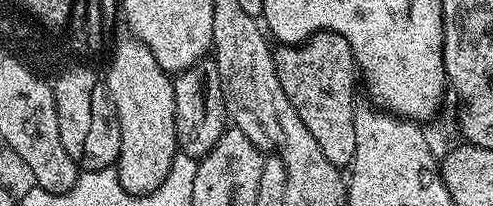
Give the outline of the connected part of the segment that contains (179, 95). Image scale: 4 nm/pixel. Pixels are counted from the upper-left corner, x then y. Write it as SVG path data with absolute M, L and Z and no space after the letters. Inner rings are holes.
M206 58L176 73L173 76L173 89L175 90L175 134L180 155L194 158L206 156L215 146L215 142L219 142L227 127L223 90L216 62Z

